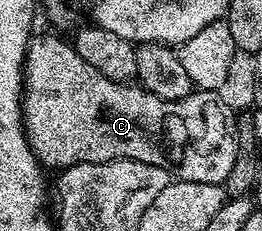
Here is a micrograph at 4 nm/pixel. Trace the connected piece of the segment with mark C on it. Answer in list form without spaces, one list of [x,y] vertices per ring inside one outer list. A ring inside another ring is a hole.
[[[52,32],[45,33],[42,37],[38,35],[30,36],[29,46],[25,52],[25,83],[23,86],[23,96],[21,99],[21,115],[25,122],[25,135],[29,138],[30,145],[37,155],[37,160],[42,166],[53,171],[66,169],[69,165],[79,163],[107,163],[108,161],[138,161],[139,163],[151,163],[155,167],[163,167],[169,170],[174,178],[183,181],[194,181],[195,183],[211,183],[212,185],[224,186],[227,175],[231,175],[231,167],[235,167],[237,158],[237,123],[238,118],[233,117],[233,109],[220,96],[220,92],[211,89],[197,89],[189,93],[178,101],[168,101],[159,99],[151,95],[137,83],[126,83],[107,79],[107,75],[99,75],[91,63],[84,61],[72,47],[68,40],[64,41],[64,36],[54,35]]]

